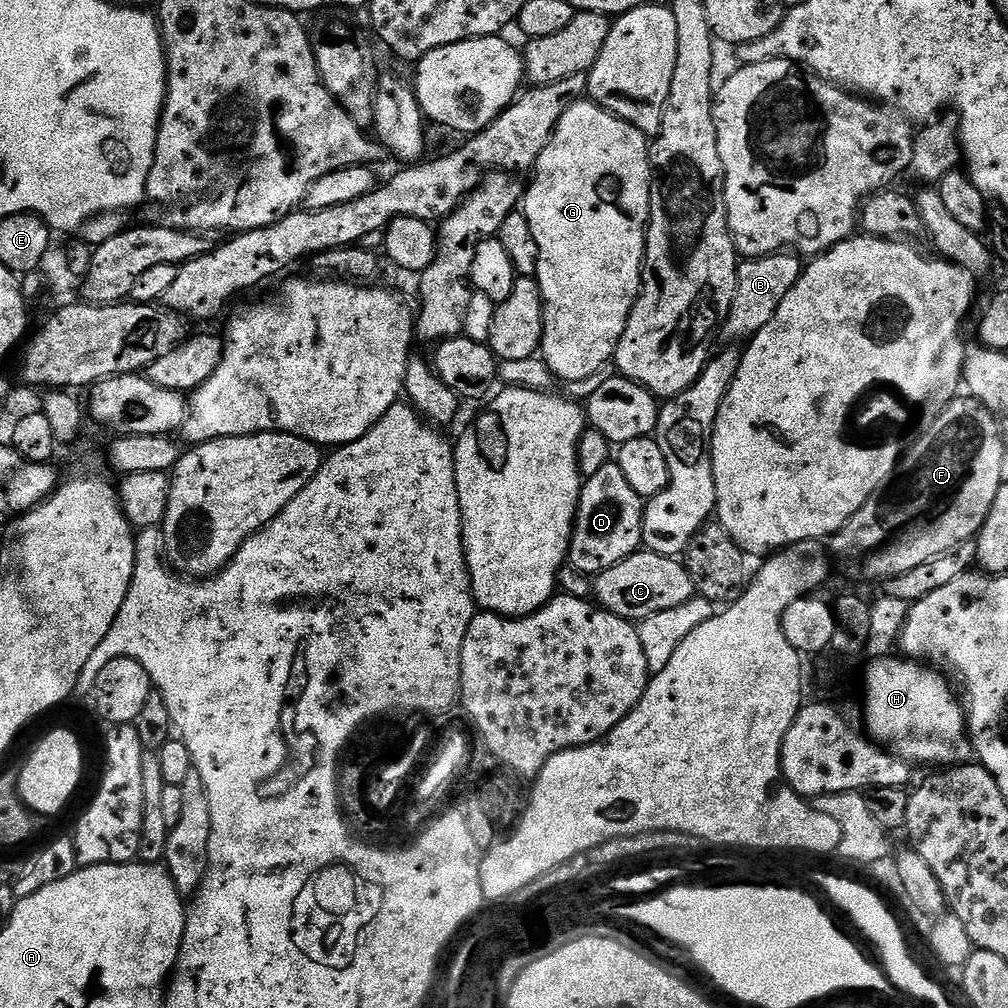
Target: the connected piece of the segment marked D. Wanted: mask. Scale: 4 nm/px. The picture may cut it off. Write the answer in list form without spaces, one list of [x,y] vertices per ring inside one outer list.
[[[609,462],[598,470],[598,474],[587,477],[580,489],[580,501],[576,506],[576,521],[572,527],[572,541],[568,546],[569,565],[573,564],[580,572],[599,574],[612,568],[627,556],[633,556],[641,547],[644,538],[644,505],[645,501],[626,482],[622,470],[614,462]]]

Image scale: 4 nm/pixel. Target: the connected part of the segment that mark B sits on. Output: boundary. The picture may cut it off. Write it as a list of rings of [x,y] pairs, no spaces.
[[[791,251],[774,252],[770,256],[748,258],[737,267],[736,293],[727,316],[722,320],[722,332],[728,340],[747,341],[770,322],[776,307],[786,298],[786,294],[798,282],[802,271],[802,260]]]

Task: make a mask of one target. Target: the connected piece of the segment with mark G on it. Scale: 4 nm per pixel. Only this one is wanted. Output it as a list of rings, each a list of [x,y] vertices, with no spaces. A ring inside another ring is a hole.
[[[581,98],[566,110],[566,114],[562,114],[558,126],[548,139],[548,145],[536,159],[536,166],[531,176],[532,185],[529,188],[527,185],[522,196],[522,211],[526,222],[530,222],[530,234],[534,234],[534,242],[538,244],[538,266],[534,279],[540,285],[540,298],[544,302],[542,359],[557,381],[569,382],[588,378],[615,357],[616,344],[624,332],[636,295],[640,293],[640,277],[644,270],[644,241],[648,230],[650,190],[652,189],[650,140],[645,133],[605,111],[604,108],[599,108],[597,104],[592,103],[591,99]]]

